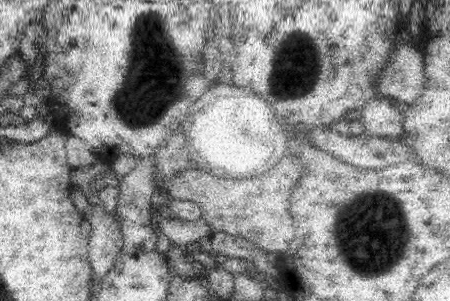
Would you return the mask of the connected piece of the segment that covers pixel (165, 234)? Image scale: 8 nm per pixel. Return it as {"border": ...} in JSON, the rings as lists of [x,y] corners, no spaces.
{"border":[[[201,216],[195,220],[183,220],[182,218],[174,218],[169,222],[159,220],[157,230],[161,232],[160,238],[163,245],[178,245],[185,249],[199,245],[205,236],[211,234],[208,224]]]}

